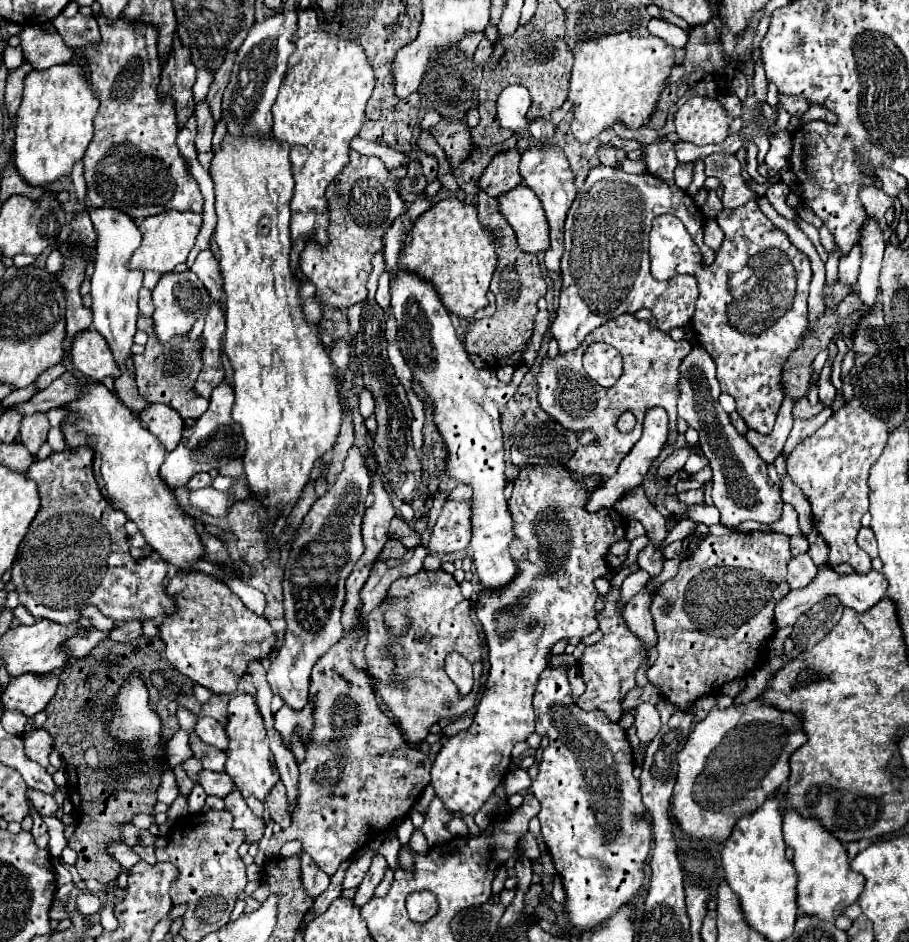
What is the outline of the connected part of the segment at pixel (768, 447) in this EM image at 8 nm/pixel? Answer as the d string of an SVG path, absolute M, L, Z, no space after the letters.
M786 394L782 408L778 412L778 418L776 418L776 426L770 434L760 434L756 430L746 432L746 440L756 448L756 452L760 454L762 460L774 462L774 458L782 452L782 446L784 446L784 442L792 430L792 424L794 424L794 418L792 418L794 404L796 404L796 398Z

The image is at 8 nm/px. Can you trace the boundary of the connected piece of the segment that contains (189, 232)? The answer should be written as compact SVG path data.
M166 210L162 214L144 218L138 226L138 230L142 234L142 244L130 258L132 270L144 270L144 272L154 270L154 272L160 272L160 274L172 272L176 264L186 262L188 252L194 246L194 240L198 236L200 226L202 226L202 214L194 214L194 212Z

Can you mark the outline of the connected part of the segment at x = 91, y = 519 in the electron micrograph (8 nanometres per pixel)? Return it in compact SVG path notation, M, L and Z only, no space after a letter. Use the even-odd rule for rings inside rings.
M76 448L54 452L48 460L34 462L28 472L38 484L40 494L40 510L36 514L34 524L30 524L20 548L18 556L12 564L12 584L20 596L20 604L34 616L46 618L56 624L72 624L80 618L80 608L88 604L96 604L104 616L114 622L130 622L138 618L162 618L164 614L172 614L174 600L166 594L166 564L160 556L148 556L142 560L134 560L128 552L128 538L124 530L124 522L128 520L124 512L114 510L106 498L100 494L100 488L92 474L92 450Z

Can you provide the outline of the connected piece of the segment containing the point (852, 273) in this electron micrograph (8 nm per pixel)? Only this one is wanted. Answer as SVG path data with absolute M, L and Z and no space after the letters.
M854 246L838 264L838 282L844 286L854 286L860 268L860 246Z

